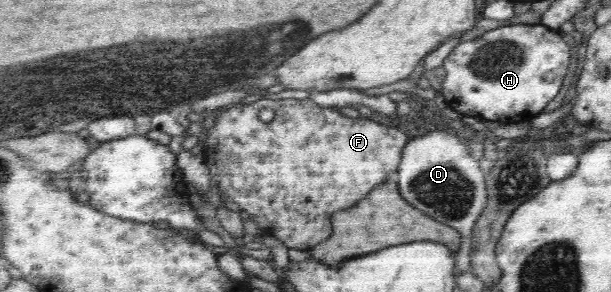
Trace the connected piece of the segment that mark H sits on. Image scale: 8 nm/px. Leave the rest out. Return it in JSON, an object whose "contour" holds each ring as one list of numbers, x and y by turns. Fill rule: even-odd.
{"contour":[[542,23,539,25,507,25,500,26,495,29,486,31,480,37,473,40,463,41,456,45,452,52,443,60,440,67,443,67,446,71,445,79,443,79,443,97,447,105,455,111,459,111,460,115,471,115,471,117,478,117,482,121,498,121,500,124,521,124,522,122,529,122,543,112,548,103,557,97,561,86,563,85,563,79,569,71,569,57,571,57,571,51,569,45,563,40,561,32,552,30]]}

